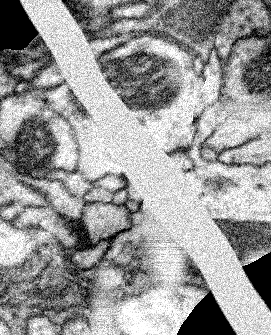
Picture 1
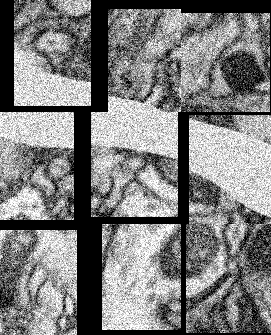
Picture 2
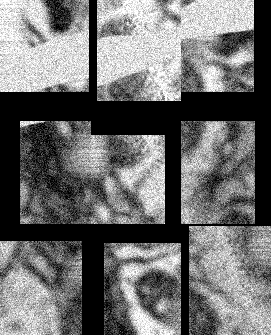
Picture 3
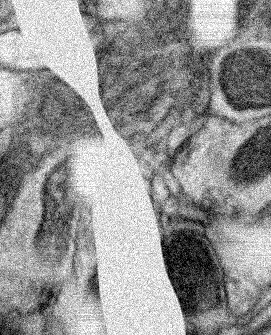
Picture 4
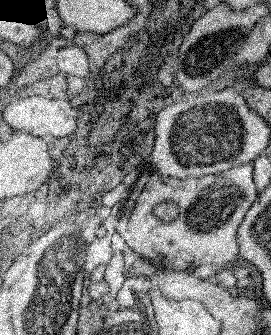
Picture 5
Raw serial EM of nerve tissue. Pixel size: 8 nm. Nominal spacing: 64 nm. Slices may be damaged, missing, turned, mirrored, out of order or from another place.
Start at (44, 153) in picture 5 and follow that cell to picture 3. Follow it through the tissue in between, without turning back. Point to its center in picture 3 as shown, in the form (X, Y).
(28, 323)

